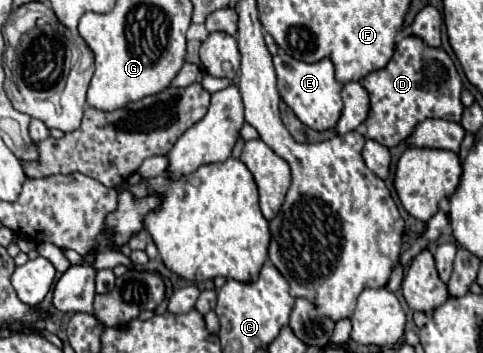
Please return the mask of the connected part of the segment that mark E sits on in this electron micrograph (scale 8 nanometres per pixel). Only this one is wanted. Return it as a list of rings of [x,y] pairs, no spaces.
[[[279,51],[273,57],[275,73],[277,73],[277,89],[283,97],[283,101],[293,109],[293,113],[311,129],[315,131],[327,131],[333,129],[339,121],[343,101],[341,101],[341,85],[335,81],[333,63],[329,59],[323,59],[319,63],[303,63],[293,59],[291,55]]]

